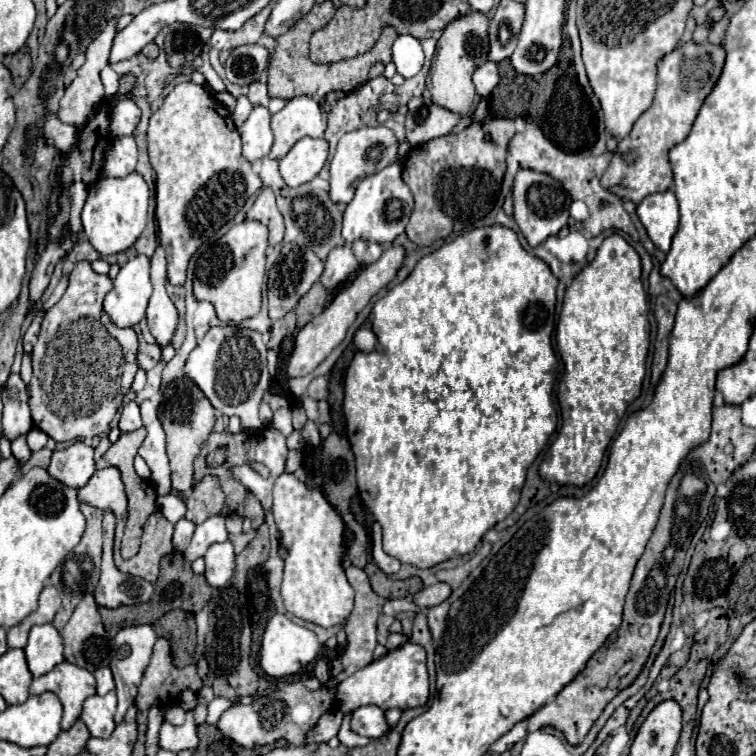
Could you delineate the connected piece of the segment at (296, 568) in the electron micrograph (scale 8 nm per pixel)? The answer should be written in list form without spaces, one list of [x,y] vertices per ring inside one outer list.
[[[282,473],[274,483],[274,521],[282,533],[280,547],[288,549],[284,559],[282,599],[288,613],[320,627],[344,625],[354,607],[354,589],[350,587],[342,559],[346,553],[344,521],[328,503],[320,489],[310,489],[294,477]]]

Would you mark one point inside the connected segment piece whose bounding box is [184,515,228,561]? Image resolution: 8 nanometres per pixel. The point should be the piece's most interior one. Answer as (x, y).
(213, 530)

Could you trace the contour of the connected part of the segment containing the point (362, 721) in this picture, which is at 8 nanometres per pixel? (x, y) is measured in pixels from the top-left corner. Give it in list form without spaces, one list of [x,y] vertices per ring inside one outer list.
[[[368,705],[352,713],[352,731],[370,739],[378,739],[390,731],[386,715],[380,707]]]

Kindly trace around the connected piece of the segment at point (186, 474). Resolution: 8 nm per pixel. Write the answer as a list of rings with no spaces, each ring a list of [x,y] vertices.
[[[174,381],[164,391],[164,399],[160,403],[160,423],[166,431],[166,451],[170,459],[172,469],[172,489],[180,495],[186,495],[192,489],[192,463],[196,455],[200,453],[202,443],[208,439],[208,435],[214,429],[214,407],[208,403],[206,395],[190,381]]]

